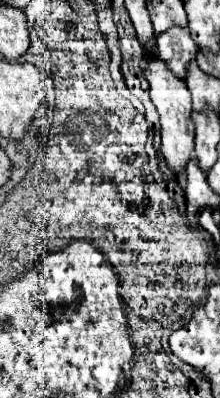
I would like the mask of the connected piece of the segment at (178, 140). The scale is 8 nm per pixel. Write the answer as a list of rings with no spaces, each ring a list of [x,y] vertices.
[[[152,57],[152,61],[144,61],[144,77],[150,83],[150,99],[158,109],[160,115],[160,127],[162,127],[162,155],[168,161],[168,167],[180,175],[184,171],[184,165],[194,159],[194,123],[190,119],[192,101],[190,93],[184,81],[176,77],[174,73],[168,73],[168,65],[160,61],[160,57]]]

